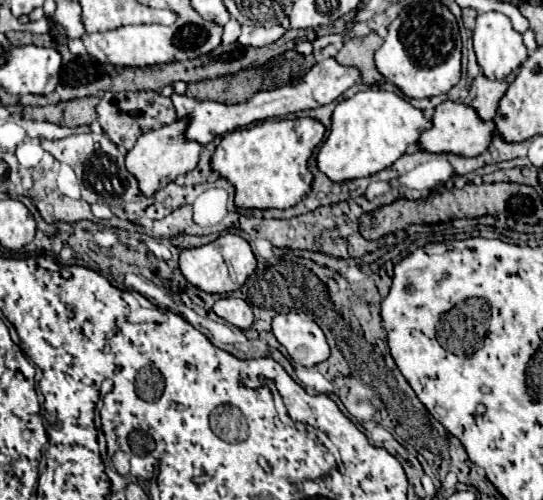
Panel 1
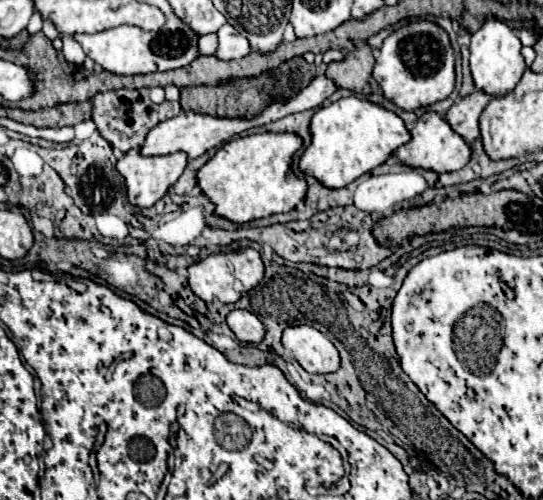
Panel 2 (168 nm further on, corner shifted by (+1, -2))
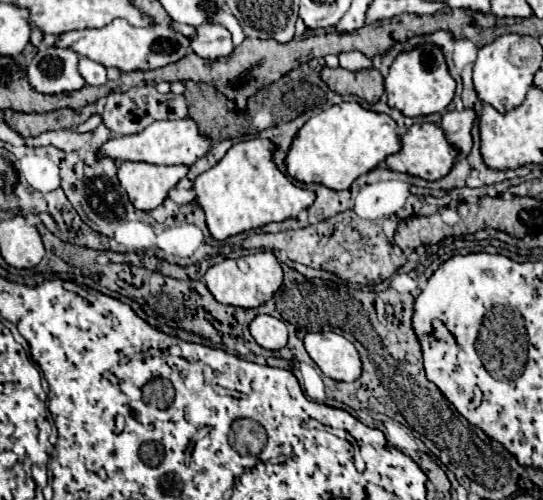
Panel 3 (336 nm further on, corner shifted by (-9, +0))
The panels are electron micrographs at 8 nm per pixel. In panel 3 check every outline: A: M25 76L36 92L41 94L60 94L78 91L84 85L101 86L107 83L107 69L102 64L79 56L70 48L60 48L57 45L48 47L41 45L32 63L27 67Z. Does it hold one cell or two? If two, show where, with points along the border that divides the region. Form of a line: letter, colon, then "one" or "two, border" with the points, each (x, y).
A: two, border (79, 56), (76, 68), (86, 84)

